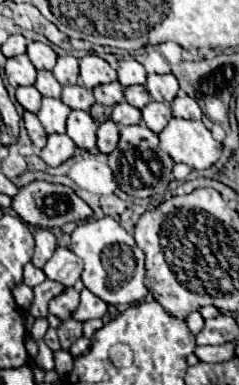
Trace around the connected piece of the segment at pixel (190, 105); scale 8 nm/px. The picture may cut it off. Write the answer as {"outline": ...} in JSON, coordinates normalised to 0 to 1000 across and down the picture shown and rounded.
{"outline":[[[753,244],[720,260],[720,296],[736,306],[778,306],[778,312],[837,312],[845,306],[845,286],[820,270],[820,260],[778,244]]]}

